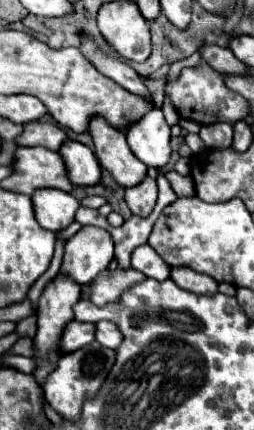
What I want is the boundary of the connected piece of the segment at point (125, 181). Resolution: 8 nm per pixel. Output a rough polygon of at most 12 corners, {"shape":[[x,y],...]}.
{"shape":[[94,118],[90,136],[100,164],[118,186],[132,188],[148,168],[124,132]]}

